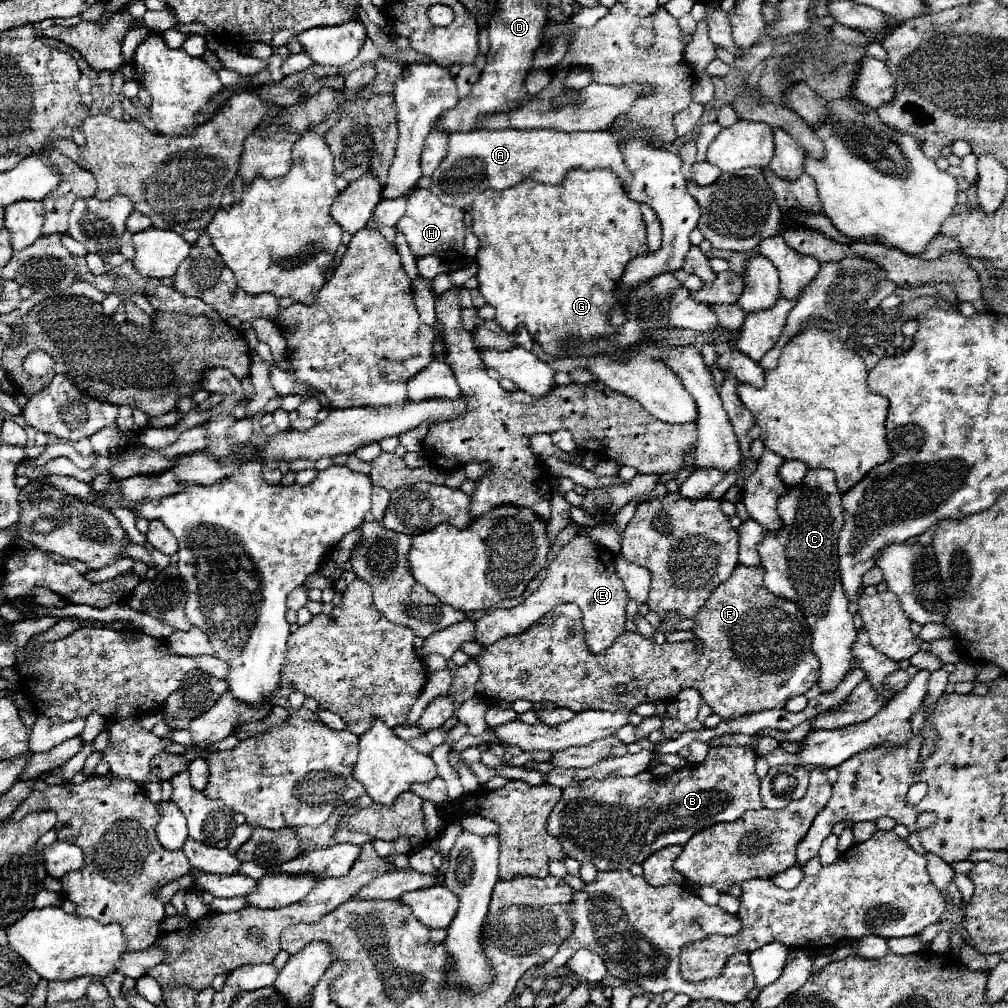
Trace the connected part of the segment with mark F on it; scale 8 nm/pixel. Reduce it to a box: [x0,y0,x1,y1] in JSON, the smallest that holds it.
[476,564,820,720]

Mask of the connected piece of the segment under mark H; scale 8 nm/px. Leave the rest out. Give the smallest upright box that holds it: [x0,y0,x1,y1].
[398,188,466,262]

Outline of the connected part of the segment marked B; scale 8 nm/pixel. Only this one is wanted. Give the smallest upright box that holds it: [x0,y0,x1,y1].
[548,746,762,870]

